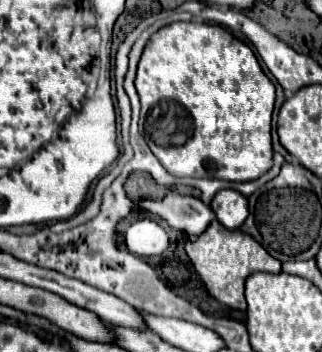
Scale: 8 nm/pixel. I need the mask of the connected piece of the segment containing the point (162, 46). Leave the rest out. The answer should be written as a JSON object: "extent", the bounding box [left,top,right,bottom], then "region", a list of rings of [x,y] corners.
{"extent":[136,21,274,182],"region":[[[190,21],[174,22],[160,28],[142,52],[136,74],[136,92],[142,102],[142,136],[160,164],[174,176],[248,182],[270,170],[274,84],[262,72],[252,48],[222,26]]]}

